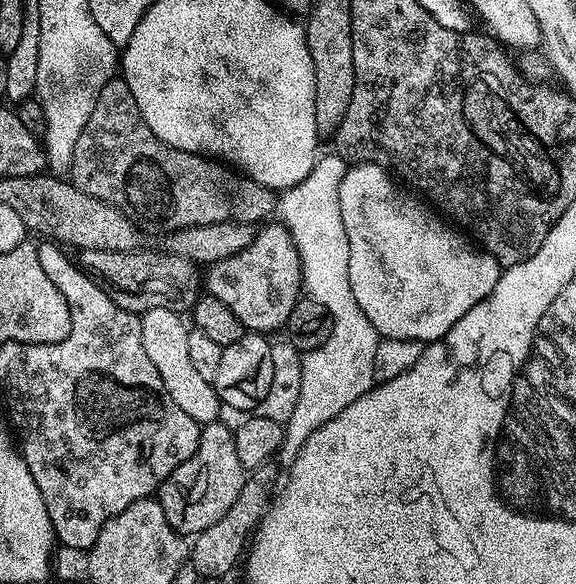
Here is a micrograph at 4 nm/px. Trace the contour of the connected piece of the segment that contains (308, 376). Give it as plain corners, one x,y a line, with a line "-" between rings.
334,153
316,158
313,169
305,181
282,192
277,211
284,227
290,231
299,249
303,263
303,285
306,294
321,301
331,314
331,336
317,349
302,356
301,393
294,406
293,415
285,424
283,445
277,456
280,468
290,469
301,449
321,425
333,421
341,409
353,405
377,380
373,373
373,357
381,336
373,329
369,317
361,313
353,289
349,289
349,237
341,225
339,186
345,177
348,164

